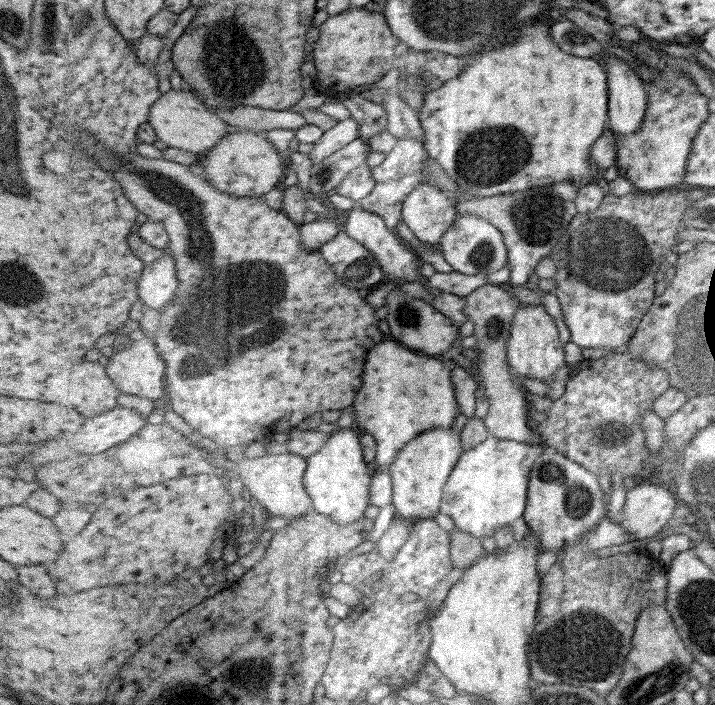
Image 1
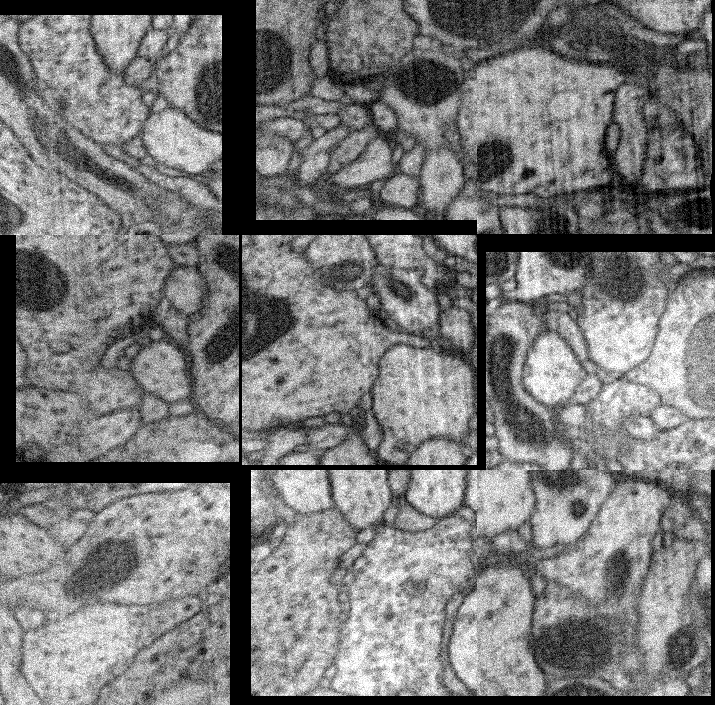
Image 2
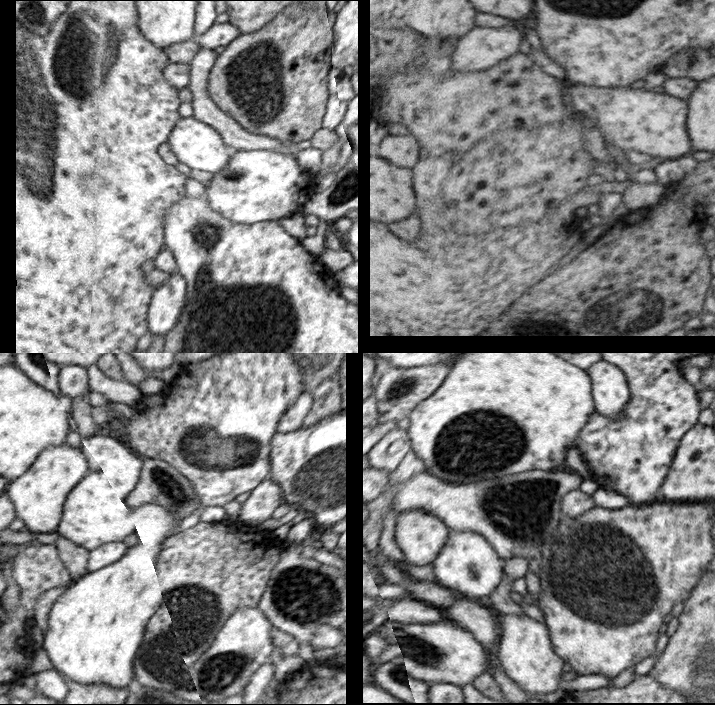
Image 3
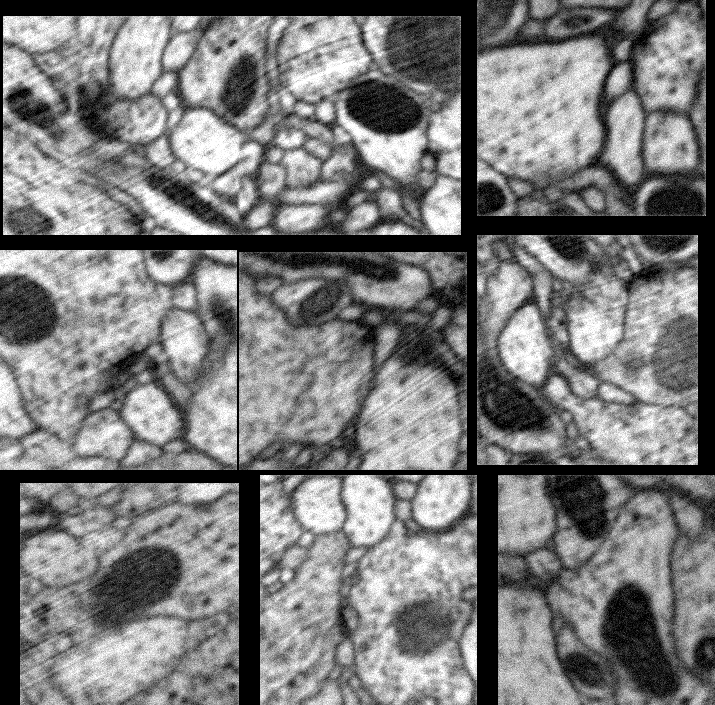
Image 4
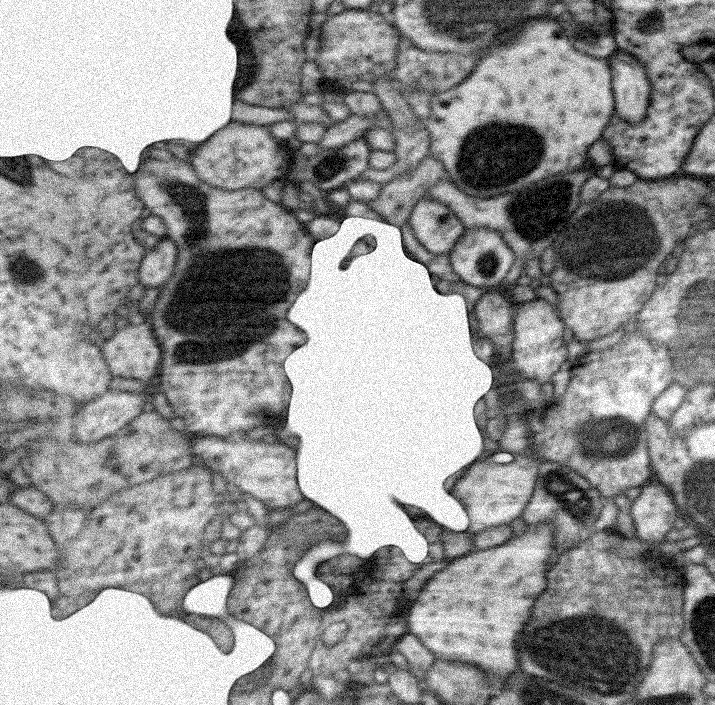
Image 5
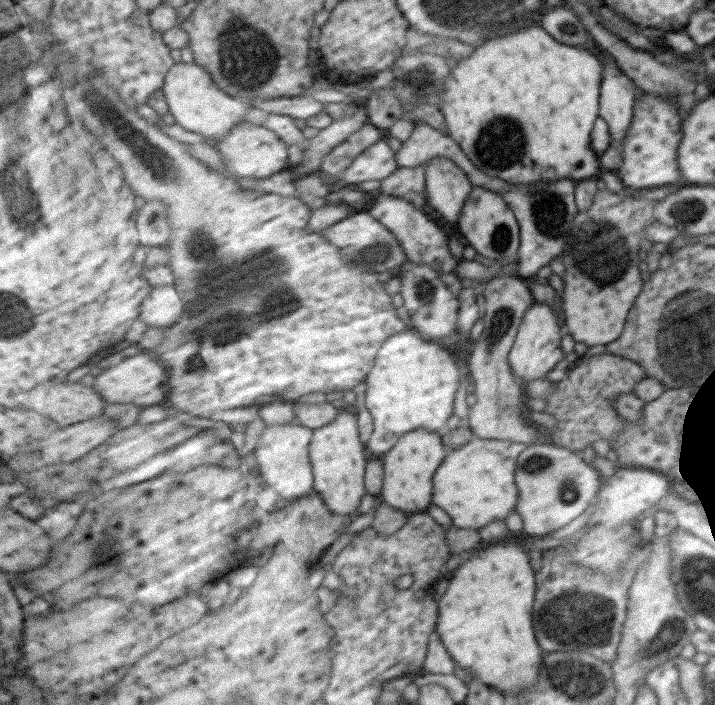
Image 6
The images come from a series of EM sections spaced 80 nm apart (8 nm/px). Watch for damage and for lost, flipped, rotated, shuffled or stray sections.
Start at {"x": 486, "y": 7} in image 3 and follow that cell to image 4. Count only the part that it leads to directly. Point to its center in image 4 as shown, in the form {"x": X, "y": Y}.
{"x": 152, "y": 413}

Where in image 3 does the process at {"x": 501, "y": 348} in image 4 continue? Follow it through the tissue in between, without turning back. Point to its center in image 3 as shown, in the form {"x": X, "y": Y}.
{"x": 527, "y": 653}

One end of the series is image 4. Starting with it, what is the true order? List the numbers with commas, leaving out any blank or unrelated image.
4, 2, 6, 1, 5, 3

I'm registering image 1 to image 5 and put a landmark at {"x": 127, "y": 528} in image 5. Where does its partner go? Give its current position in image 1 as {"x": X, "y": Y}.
{"x": 131, "y": 528}

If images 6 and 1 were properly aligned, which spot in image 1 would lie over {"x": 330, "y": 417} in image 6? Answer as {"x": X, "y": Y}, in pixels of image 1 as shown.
{"x": 329, "y": 442}

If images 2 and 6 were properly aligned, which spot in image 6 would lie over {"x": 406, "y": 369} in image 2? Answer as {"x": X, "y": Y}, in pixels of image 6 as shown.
{"x": 407, "y": 364}

